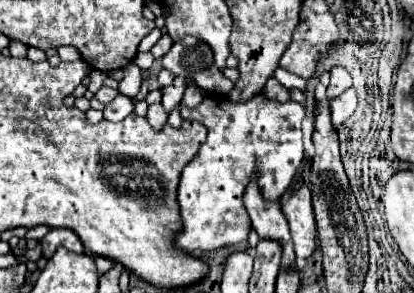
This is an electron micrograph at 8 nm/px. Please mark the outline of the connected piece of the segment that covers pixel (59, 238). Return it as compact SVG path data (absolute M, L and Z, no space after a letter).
M51 229L43 239L41 239L41 249L43 249L43 255L49 259L53 255L53 251L63 245L67 247L69 251L73 253L83 253L83 243L81 239L77 237L75 231L71 229Z

